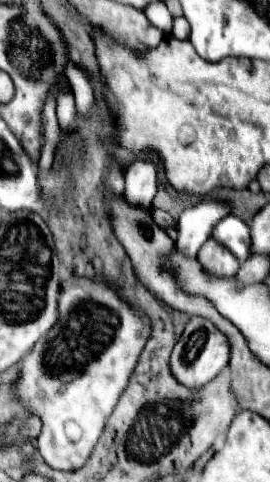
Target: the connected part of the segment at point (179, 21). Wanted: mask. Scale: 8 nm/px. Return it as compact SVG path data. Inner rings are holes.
M177 17L173 21L173 37L187 41L189 39L189 23L183 17Z

